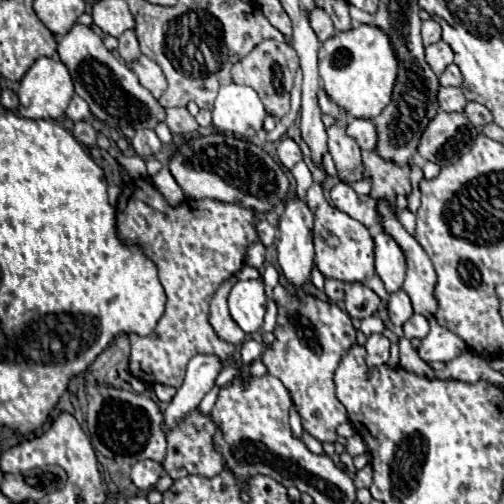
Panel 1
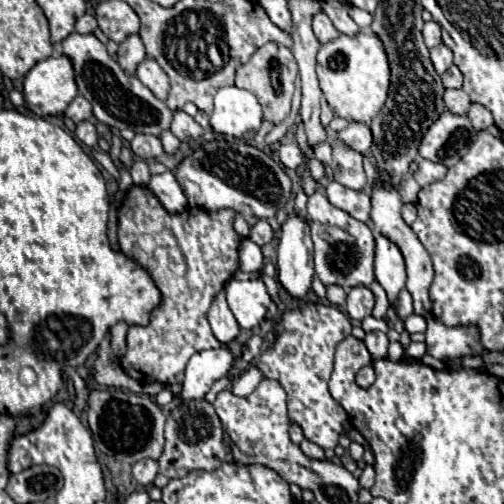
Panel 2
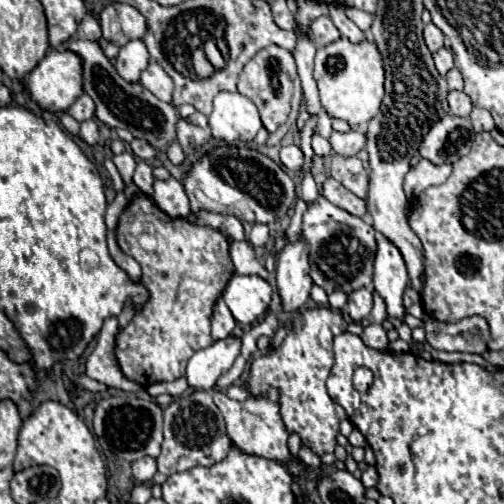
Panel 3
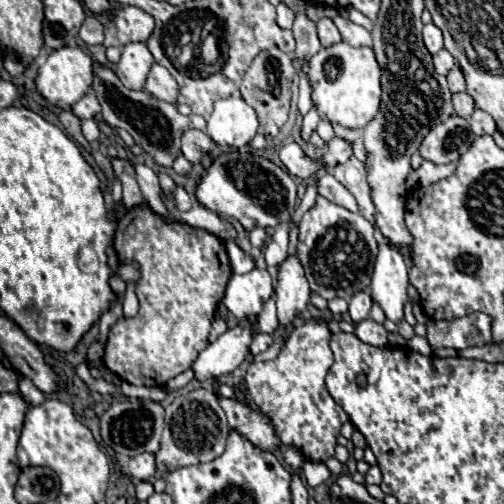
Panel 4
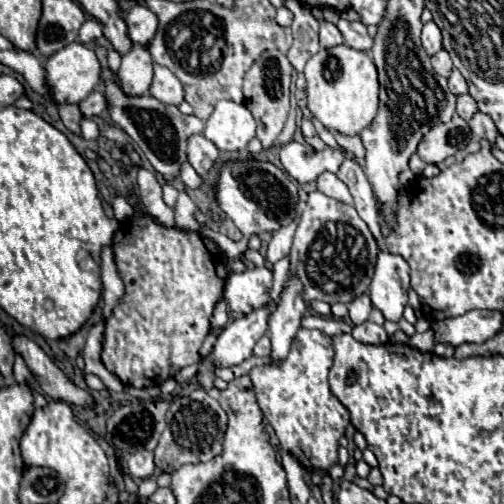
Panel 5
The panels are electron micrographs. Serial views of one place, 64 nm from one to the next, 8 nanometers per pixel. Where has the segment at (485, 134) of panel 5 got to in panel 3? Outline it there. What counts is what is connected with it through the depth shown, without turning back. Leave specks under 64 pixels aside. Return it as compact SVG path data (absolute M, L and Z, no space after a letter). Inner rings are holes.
M478 106L472 108L470 120L472 120L476 132L482 132L482 130L492 132L492 130L496 128L496 126L494 126L494 118L492 118L492 114L490 114L488 110L484 110L484 108L478 108Z

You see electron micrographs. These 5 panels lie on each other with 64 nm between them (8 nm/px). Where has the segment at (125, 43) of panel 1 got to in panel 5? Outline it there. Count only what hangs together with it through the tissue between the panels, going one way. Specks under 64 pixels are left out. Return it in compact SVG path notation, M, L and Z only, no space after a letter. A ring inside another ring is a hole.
M134 44L128 56L122 56L118 82L126 94L146 94L152 82L152 56L146 46Z

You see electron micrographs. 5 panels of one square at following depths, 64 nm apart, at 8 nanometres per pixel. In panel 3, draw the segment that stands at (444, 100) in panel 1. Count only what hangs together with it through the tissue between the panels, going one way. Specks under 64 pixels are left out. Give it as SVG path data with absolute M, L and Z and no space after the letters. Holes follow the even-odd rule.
M448 92L448 104L456 116L468 116L472 112L472 100L464 92Z

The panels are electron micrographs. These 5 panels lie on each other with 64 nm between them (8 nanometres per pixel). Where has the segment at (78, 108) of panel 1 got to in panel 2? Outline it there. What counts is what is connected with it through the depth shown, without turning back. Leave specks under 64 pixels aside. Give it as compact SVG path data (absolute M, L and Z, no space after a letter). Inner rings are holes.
M76 96L76 98L68 104L64 116L70 118L72 122L76 122L76 124L82 122L82 120L90 120L90 118L92 118L92 106L90 106L90 102L88 102L84 96Z

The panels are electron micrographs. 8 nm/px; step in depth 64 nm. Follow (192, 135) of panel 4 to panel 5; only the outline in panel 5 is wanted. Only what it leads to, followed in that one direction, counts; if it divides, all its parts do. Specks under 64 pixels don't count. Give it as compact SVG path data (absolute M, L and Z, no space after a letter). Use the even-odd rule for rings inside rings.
M196 134L188 138L188 162L194 166L194 170L204 176L208 172L208 168L218 160L218 148L204 136L204 134Z

